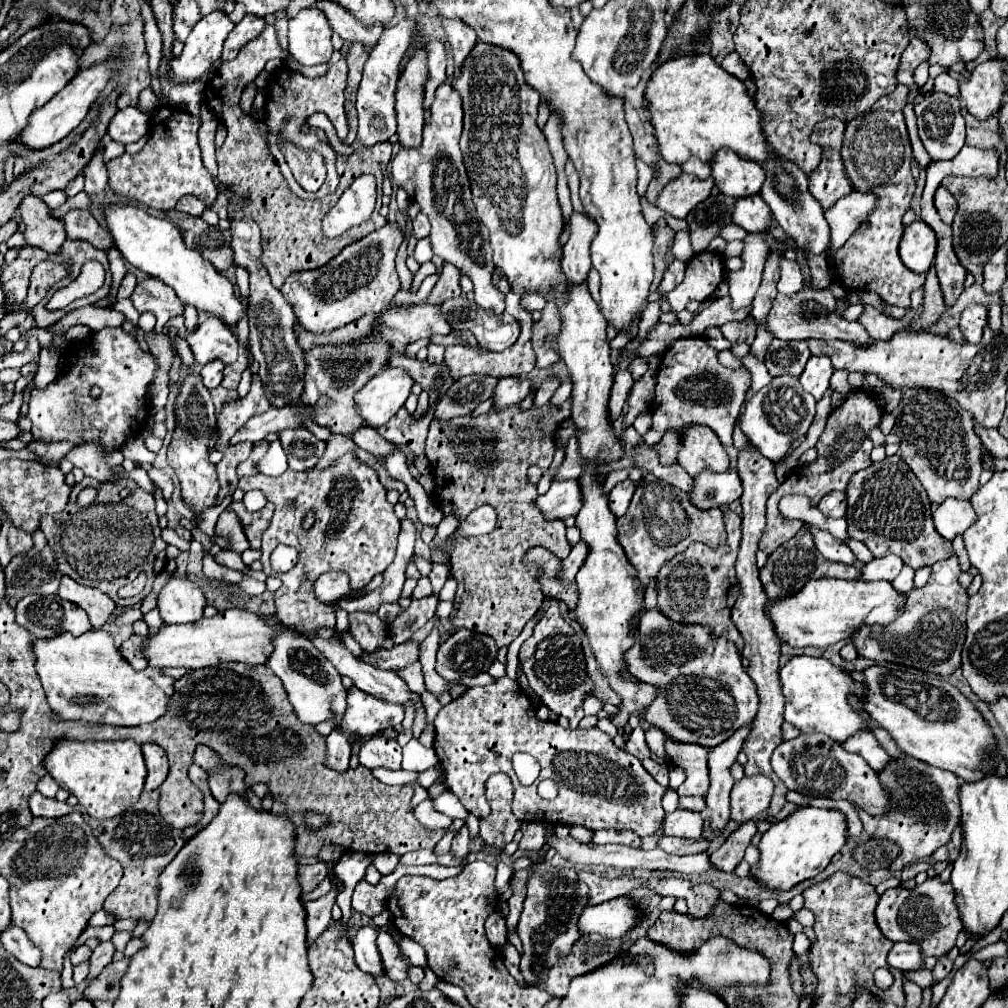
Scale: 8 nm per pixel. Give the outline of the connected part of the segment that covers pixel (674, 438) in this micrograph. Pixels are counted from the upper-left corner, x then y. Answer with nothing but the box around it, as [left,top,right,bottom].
[654,431,680,463]

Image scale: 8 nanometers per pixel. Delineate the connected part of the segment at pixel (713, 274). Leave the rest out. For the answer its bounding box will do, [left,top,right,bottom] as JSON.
[668,251,724,311]

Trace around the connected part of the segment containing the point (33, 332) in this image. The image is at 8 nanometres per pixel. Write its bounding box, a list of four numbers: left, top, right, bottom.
[20,327,53,349]

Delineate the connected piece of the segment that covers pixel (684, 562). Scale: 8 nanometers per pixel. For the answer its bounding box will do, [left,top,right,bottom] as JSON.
[658,511,744,651]

